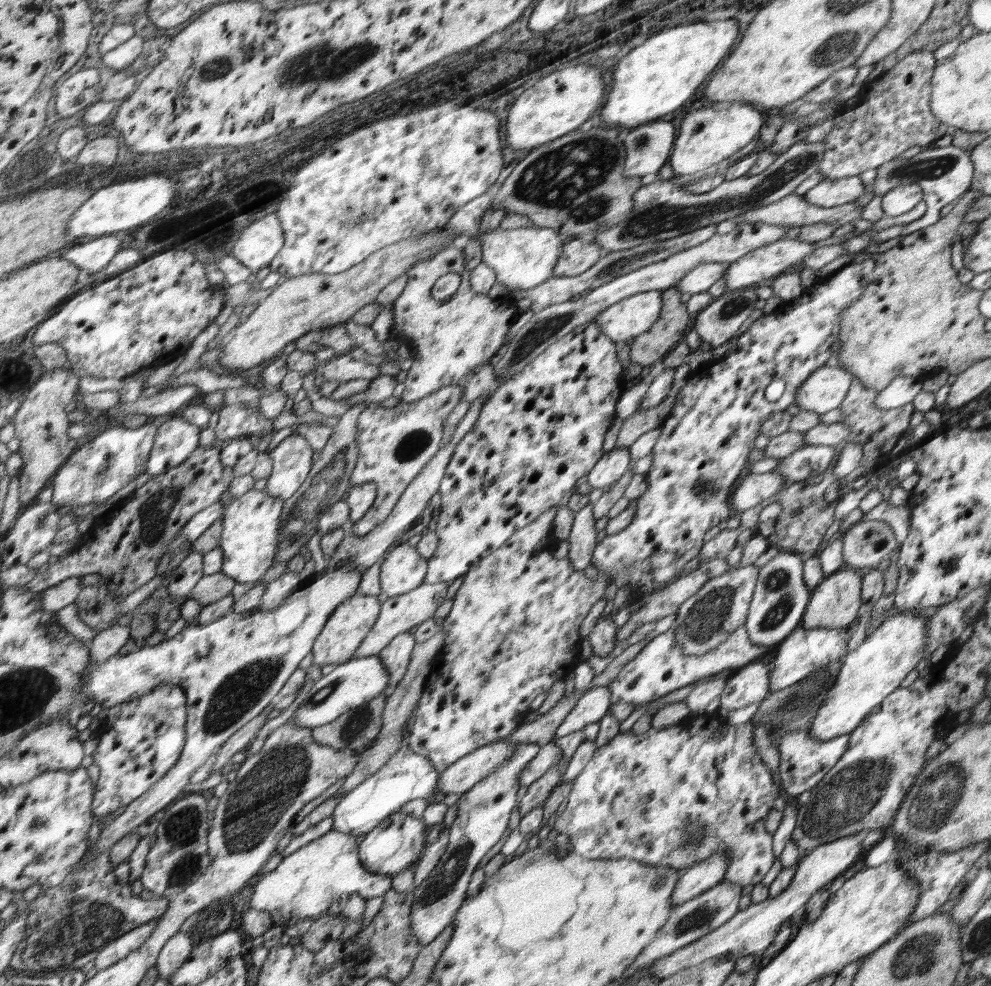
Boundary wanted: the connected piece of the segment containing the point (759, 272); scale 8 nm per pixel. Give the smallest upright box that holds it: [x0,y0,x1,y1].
[723,238,810,291]

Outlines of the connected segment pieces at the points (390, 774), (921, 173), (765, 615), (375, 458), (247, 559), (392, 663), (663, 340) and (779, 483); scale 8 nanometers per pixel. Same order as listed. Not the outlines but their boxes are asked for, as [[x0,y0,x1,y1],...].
[[331,731,438,837],[865,145,973,243],[744,551,811,648],[350,384,464,535],[221,489,284,583],[377,631,415,694],[629,287,692,366],[732,470,788,515]]

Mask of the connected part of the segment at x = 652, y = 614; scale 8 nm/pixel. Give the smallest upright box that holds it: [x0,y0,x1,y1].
[615,568,709,642]

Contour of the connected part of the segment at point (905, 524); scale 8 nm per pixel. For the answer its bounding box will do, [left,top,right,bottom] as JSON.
[861,501,911,545]

